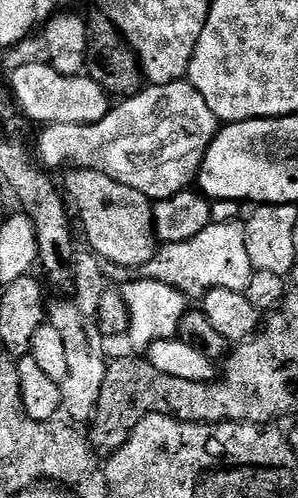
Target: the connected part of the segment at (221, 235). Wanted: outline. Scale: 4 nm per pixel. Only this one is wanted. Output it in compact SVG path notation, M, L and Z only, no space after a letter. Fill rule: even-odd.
M219 221L212 222L191 240L162 243L152 261L148 261L144 268L145 278L175 287L186 297L192 295L201 297L212 289L245 292L254 272L254 266L248 257L245 226L241 222L219 223Z

